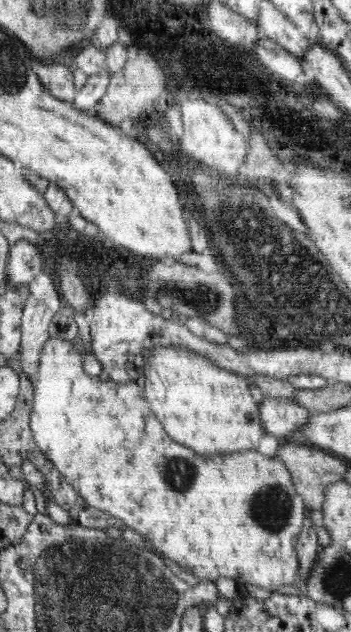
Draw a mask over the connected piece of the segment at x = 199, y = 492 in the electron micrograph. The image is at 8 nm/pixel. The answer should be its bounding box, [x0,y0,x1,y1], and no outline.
[31,338,306,591]

